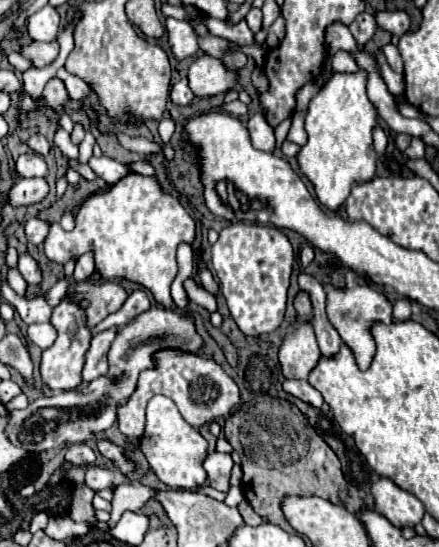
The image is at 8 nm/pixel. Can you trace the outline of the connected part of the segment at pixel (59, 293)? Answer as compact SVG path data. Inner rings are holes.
M74 261L72 263L66 263L64 265L64 277L46 293L46 299L48 299L48 303L52 305L52 307L56 307L58 303L60 303L60 299L66 295L66 291L68 291L68 283L72 281L72 271L74 271Z

